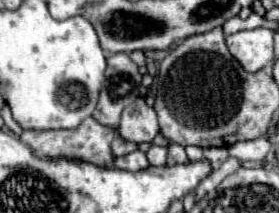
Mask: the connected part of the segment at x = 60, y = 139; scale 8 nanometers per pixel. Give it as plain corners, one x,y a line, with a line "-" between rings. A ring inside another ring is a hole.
87,117
79,127
75,129
61,129
61,131
23,131
21,133
21,141
29,143
29,147
33,147
33,151
37,151
37,155
65,155
71,159
85,159
89,163
95,165
107,165
113,161
113,153
109,151
109,143
113,141
113,137
117,135
117,131
109,131
109,127
101,127
101,123
97,123
93,117

